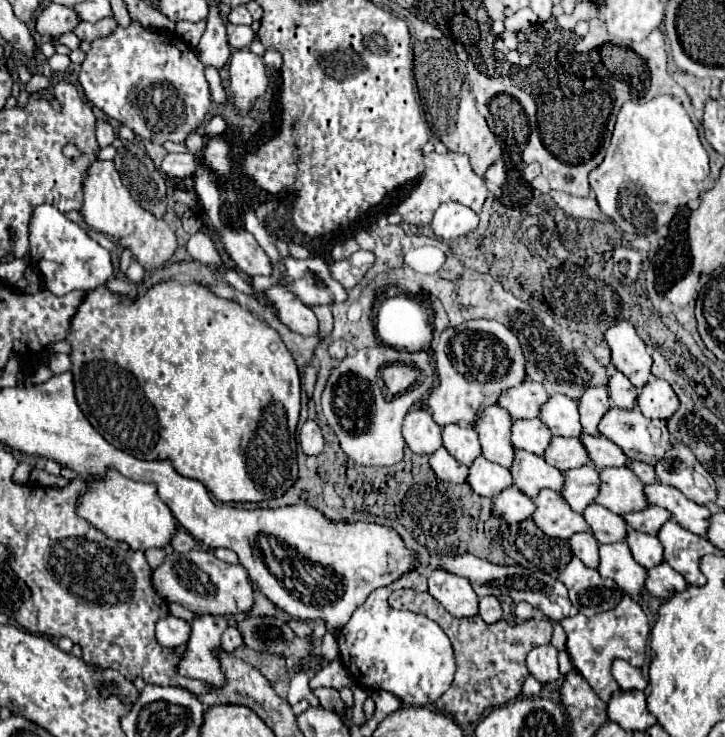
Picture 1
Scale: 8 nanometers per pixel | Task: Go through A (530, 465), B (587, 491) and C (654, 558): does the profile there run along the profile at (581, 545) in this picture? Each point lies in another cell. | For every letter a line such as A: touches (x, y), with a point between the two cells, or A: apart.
A: apart
B: apart
C: apart

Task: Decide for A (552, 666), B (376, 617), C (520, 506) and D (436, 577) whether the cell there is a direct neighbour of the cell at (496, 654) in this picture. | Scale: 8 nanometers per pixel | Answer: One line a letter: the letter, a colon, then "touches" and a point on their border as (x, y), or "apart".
A: touches (538, 645)
B: touches (433, 621)
C: apart
D: touches (447, 610)

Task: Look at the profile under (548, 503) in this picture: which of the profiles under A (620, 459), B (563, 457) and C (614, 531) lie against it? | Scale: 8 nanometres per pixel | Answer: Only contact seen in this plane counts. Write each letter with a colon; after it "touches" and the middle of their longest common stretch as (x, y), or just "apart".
A: apart
B: apart
C: touches (586, 521)

